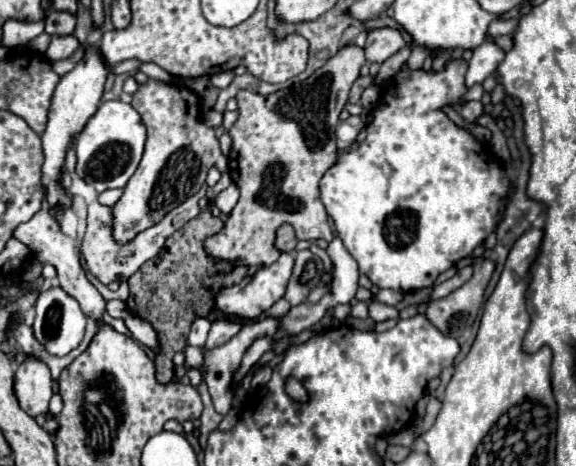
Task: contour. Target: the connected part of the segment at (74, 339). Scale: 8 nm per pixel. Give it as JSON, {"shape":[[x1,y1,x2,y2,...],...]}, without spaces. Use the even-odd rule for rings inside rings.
{"shape":[[53,286,49,290,43,290,35,302,35,310,37,310,37,318,33,324,33,334,51,354,65,356,81,344,81,340,85,336,87,316,83,314,77,300,73,300,63,288]]}

